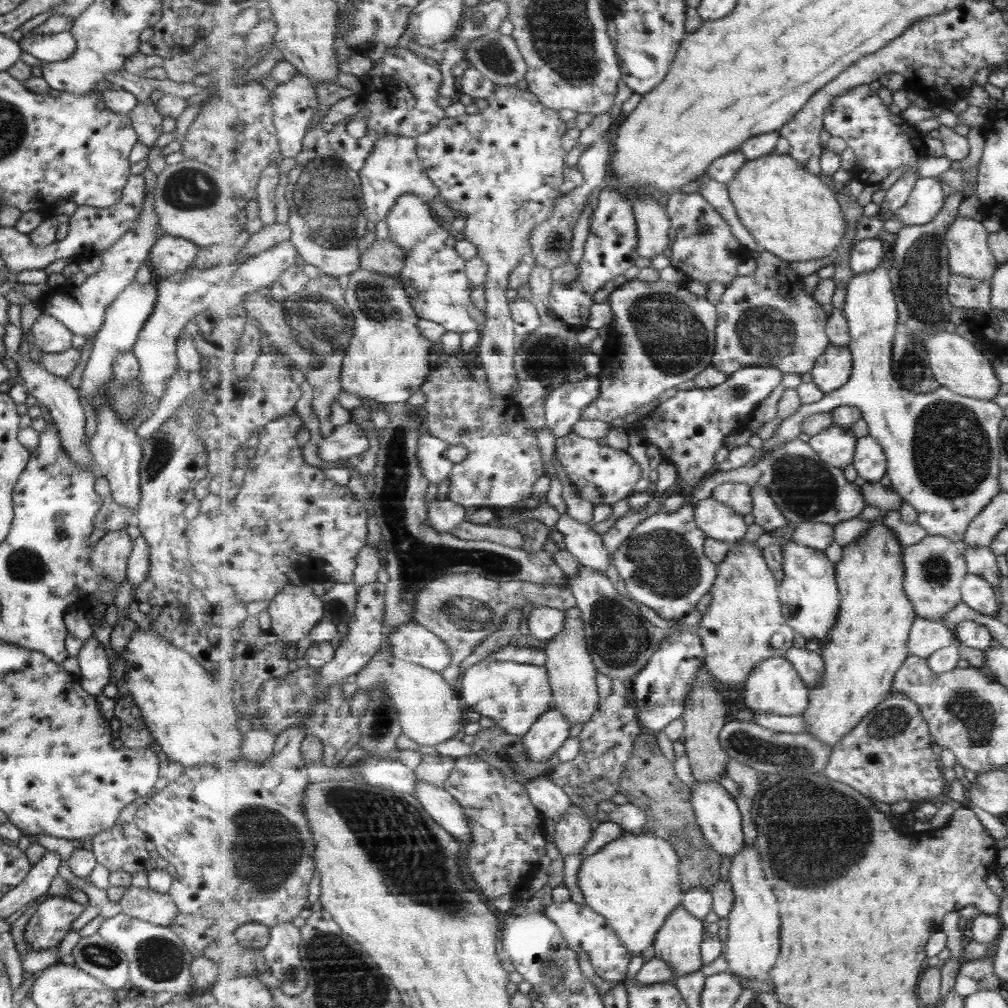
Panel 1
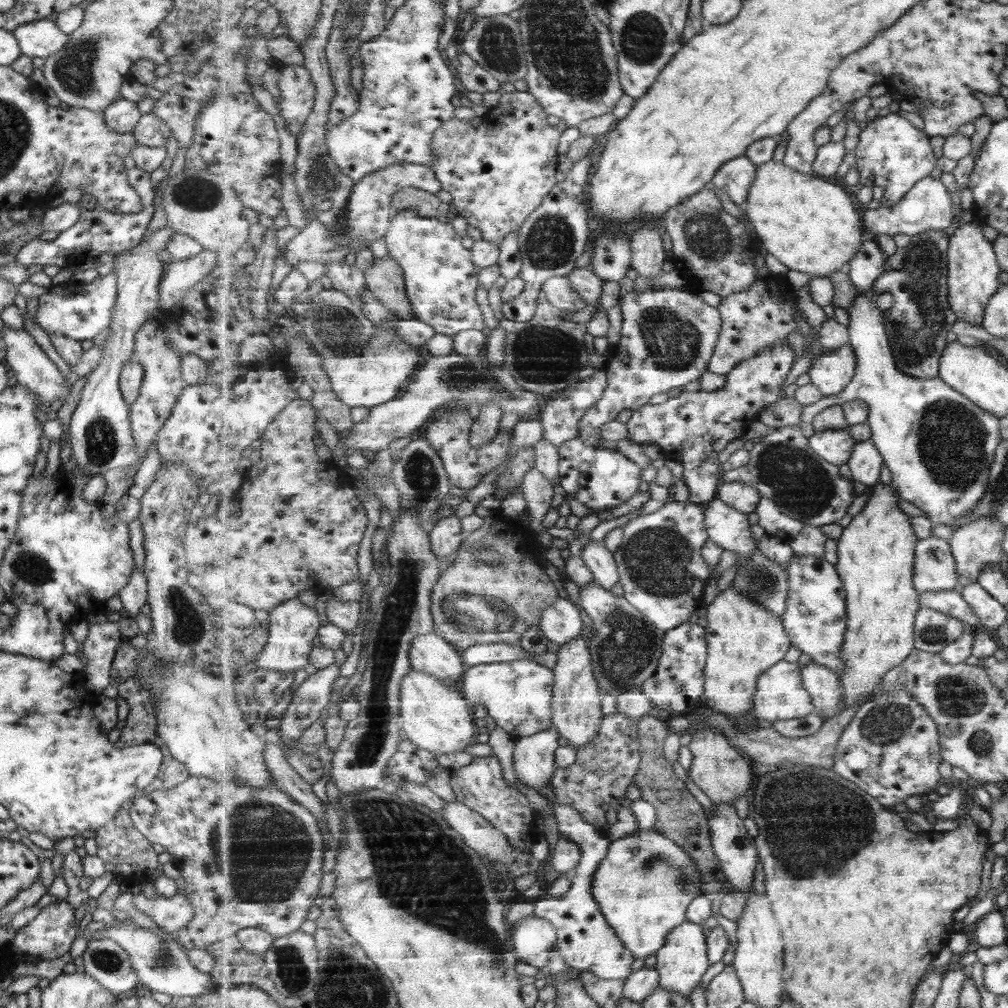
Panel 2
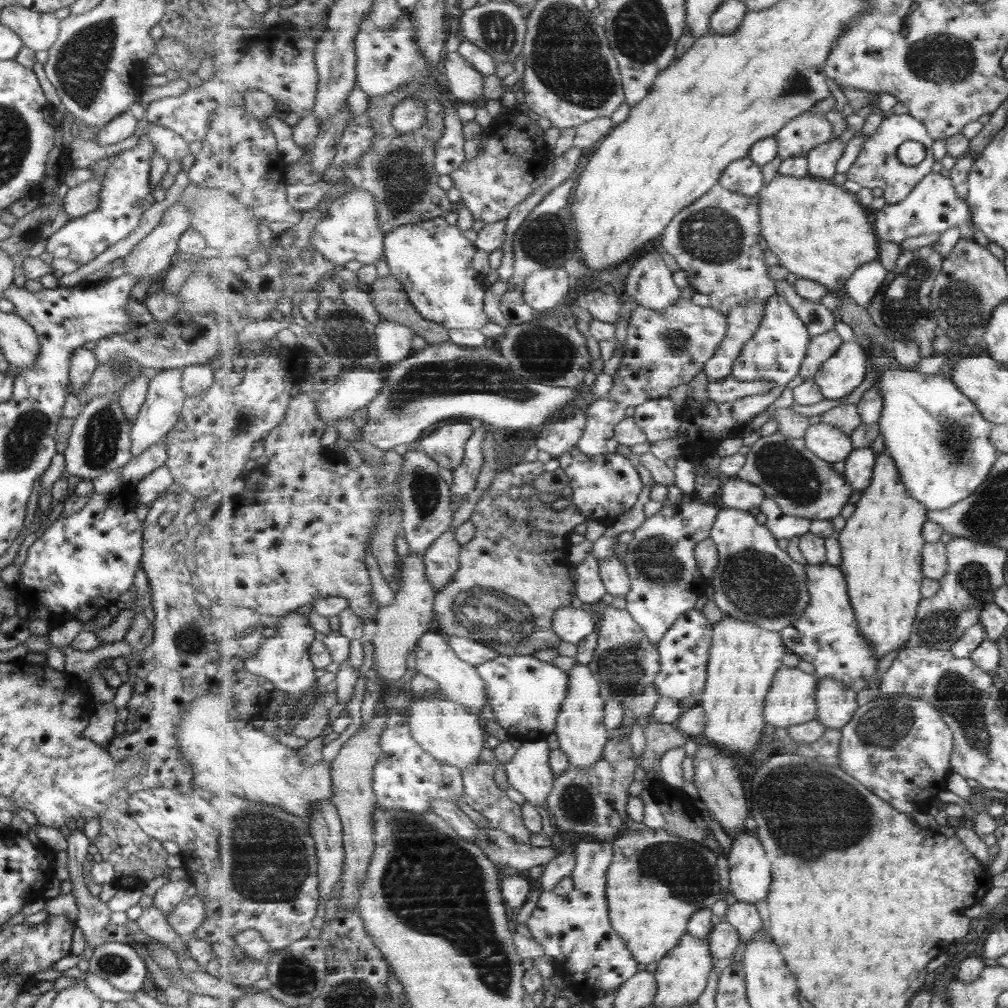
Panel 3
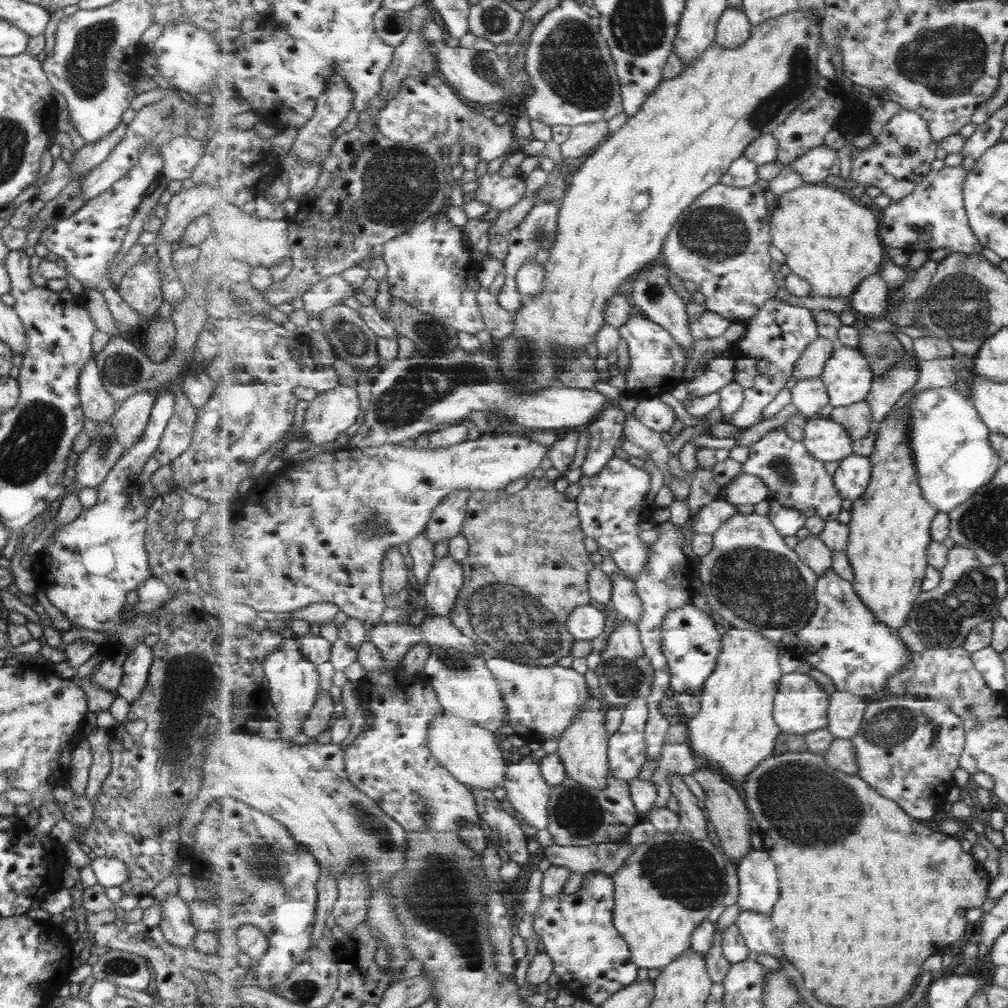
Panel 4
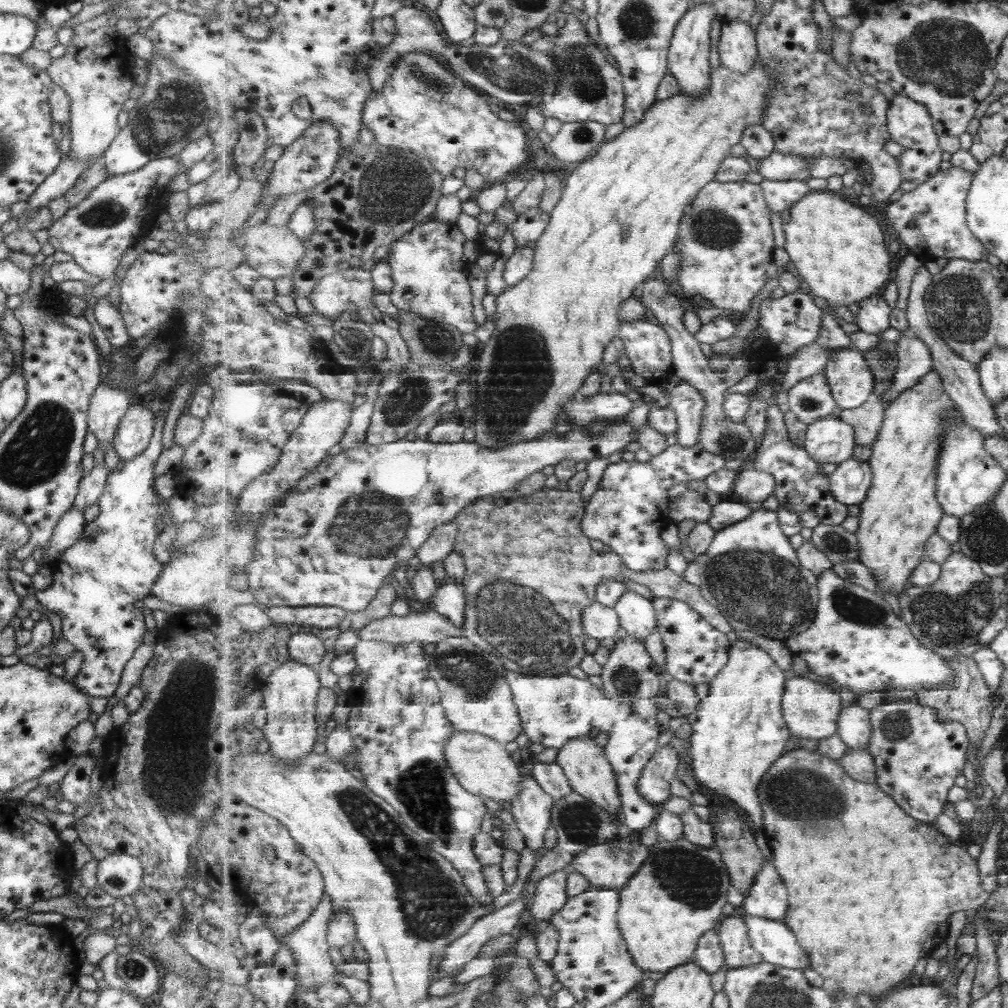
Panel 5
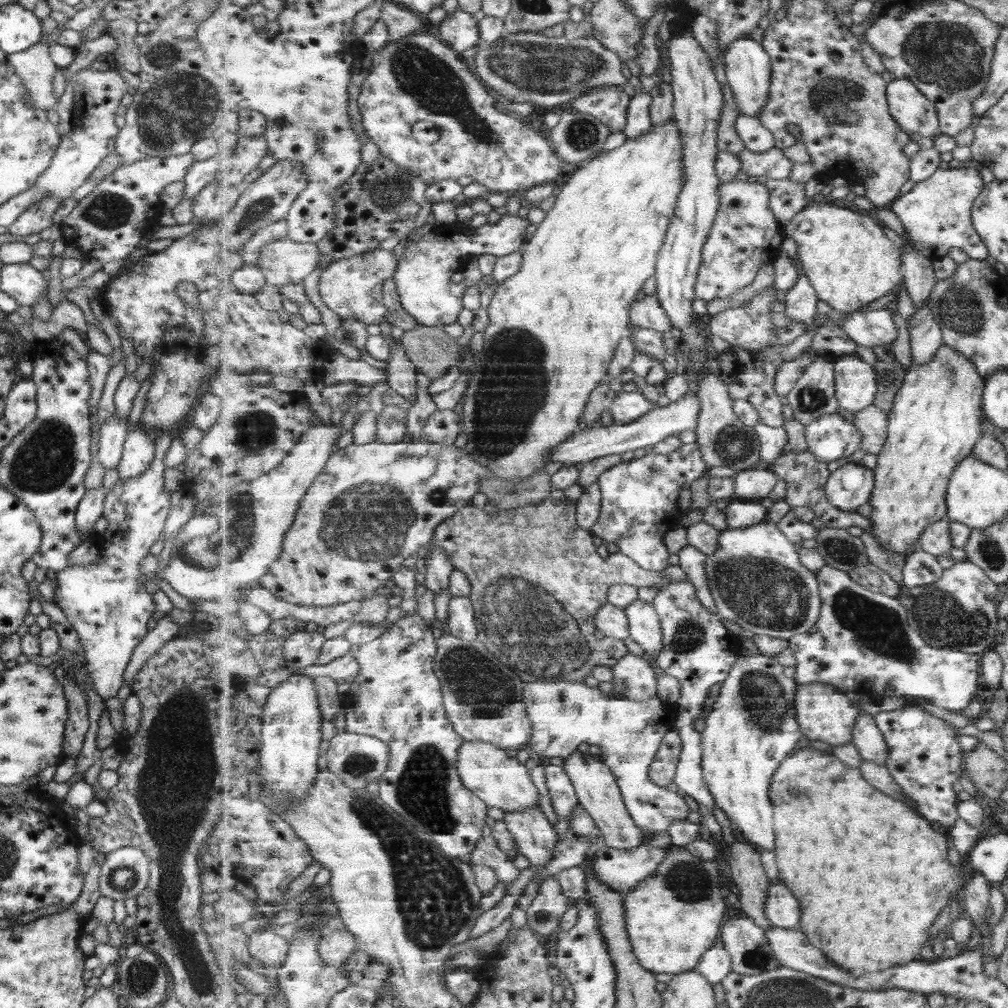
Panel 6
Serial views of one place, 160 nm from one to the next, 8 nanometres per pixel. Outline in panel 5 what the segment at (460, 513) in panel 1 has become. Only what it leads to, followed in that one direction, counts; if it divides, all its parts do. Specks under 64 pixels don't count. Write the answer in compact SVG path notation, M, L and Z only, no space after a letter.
M445 576L444 583L438 587L437 594L433 596L429 610L446 616L462 630L465 622L466 608L465 586L463 586L461 581Z

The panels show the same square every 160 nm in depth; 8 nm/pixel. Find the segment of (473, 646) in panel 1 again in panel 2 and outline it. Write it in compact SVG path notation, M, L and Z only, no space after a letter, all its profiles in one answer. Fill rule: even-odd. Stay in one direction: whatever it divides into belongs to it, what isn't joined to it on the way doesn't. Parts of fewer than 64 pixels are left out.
M500 512L485 518L485 525L479 531L463 533L464 543L457 552L456 563L450 566L434 586L432 594L432 615L434 616L434 633L454 644L460 651L465 651L474 644L507 643L519 646L521 634L527 632L529 626L540 626L543 611L555 605L564 594L551 572L545 558L542 558L537 533L528 526L519 528L515 522L503 517ZM483 547L491 547L497 551L504 562L494 566L486 564L478 558L476 552Z

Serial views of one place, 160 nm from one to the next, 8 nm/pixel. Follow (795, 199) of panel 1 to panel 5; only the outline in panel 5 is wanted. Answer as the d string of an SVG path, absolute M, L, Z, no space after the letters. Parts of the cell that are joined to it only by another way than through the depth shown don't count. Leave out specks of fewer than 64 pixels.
M812 191L806 194L798 203L789 210L780 214L782 228L785 234L785 244L790 261L798 271L805 288L813 294L820 296L830 305L847 306L860 303L862 300L882 293L883 288L895 275L894 256L887 249L889 238L879 222L865 212L863 208L853 206L853 202L847 202L843 198L837 198L833 191Z

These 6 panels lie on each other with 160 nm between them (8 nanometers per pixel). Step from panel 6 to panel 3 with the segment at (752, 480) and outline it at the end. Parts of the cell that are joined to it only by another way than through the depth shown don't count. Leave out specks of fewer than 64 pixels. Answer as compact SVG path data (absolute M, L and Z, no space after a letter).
M738 476L730 477L722 486L722 505L738 508L742 511L757 508L767 498L763 488L750 481L741 480Z

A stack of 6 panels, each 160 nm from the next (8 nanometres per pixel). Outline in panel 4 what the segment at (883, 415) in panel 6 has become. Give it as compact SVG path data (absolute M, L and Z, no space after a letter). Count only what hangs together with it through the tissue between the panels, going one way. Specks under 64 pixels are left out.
M866 400L834 407L829 418L842 424L853 440L867 436L869 431L874 430L877 425L873 420L872 408Z

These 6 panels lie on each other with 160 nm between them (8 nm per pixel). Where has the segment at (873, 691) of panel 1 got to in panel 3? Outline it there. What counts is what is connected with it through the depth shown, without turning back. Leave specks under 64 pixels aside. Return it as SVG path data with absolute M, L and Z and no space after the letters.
M885 450L877 454L874 480L861 492L856 509L839 533L843 549L840 568L848 582L851 605L855 609L859 630L870 640L878 658L902 650L911 638L915 616L923 601L923 549L927 540L923 528L929 509L911 497L895 458Z

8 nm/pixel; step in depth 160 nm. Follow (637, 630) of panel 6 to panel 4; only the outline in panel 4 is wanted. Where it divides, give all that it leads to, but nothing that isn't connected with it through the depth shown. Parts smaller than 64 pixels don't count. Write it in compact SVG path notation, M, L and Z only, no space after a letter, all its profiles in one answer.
M621 571L611 577L614 609L623 619L633 621L638 626L643 614L643 601L637 593L636 581Z

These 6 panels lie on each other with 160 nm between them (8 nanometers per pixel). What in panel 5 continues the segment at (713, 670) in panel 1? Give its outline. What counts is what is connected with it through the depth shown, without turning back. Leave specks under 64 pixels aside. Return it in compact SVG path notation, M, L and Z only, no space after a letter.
M738 639L735 641L730 648L730 659L726 664L726 667L710 682L708 683L709 692L708 695L700 701L698 710L693 714L688 715L685 720L693 727L693 735L691 738L690 747L692 750L693 757L693 778L702 787L702 789L708 792L716 792L725 796L734 806L739 808L744 808L744 811L748 814L748 819L751 820L753 826L757 828L758 837L763 838L763 817L764 812L761 806L761 801L758 793L758 786L762 783L763 777L769 772L771 765L778 759L781 758L786 752L793 746L795 738L787 726L787 721L784 719L782 700L786 691L786 680L785 672L783 669L775 662L775 659L762 648L759 648L756 644L752 642L747 642L743 639Z

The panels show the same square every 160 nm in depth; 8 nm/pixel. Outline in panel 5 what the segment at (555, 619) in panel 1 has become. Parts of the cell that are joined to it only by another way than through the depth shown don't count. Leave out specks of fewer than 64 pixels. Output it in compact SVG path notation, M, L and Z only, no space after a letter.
M598 601L585 608L582 623L583 630L588 636L599 641L612 638L622 627L617 611Z

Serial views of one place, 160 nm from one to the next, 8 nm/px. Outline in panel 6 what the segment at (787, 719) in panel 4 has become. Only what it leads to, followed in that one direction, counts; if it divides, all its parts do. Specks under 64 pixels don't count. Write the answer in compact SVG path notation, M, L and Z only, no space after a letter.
M800 684L795 695L796 719L808 740L822 741L832 746L851 744L855 740L855 721L860 717L856 704L832 684Z

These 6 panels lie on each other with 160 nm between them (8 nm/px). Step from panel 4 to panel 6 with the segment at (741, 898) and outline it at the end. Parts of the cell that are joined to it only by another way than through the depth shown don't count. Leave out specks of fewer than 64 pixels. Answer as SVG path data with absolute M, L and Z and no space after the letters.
M784 883L770 885L766 902L766 913L774 926L800 928L801 904Z

